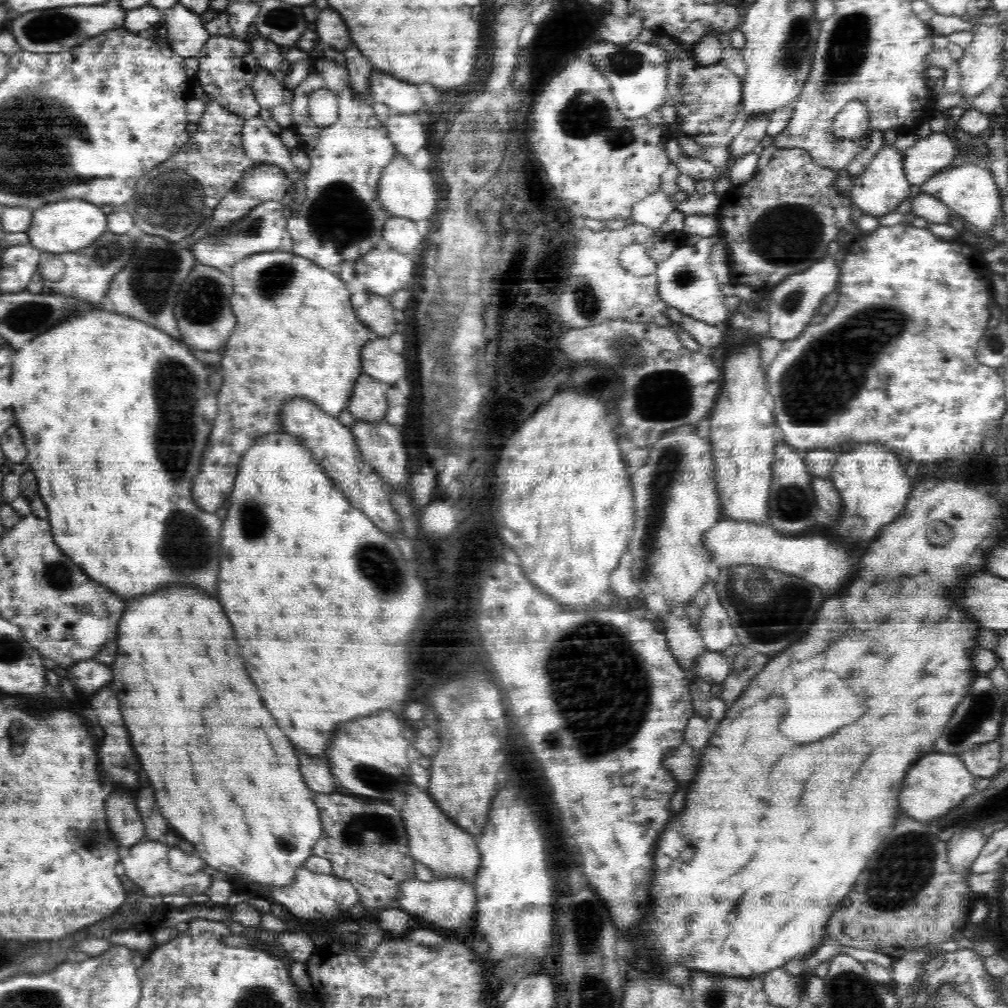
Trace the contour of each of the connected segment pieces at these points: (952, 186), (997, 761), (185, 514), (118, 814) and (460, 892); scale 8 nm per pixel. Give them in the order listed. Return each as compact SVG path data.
M970 162L964 163L962 166L946 166L938 174L934 174L930 180L926 180L924 184L921 184L920 188L922 193L928 193L939 198L949 208L950 214L957 215L963 220L970 234L986 236L986 232L990 232L992 228L1000 226L1001 223L1004 224L1000 190L998 190L991 171L983 164Z
M998 741L974 746L963 752L960 758L974 777L993 778L1001 772L1001 745Z
M104 308L80 312L74 318L68 318L58 326L42 332L20 352L16 352L14 372L11 376L14 396L18 398L14 404L14 416L16 416L16 426L22 430L24 444L28 450L26 462L30 464L30 470L36 474L38 494L48 509L48 520L54 534L53 540L86 575L108 589L114 590L124 600L152 594L160 586L168 586L168 584L194 584L208 594L216 594L222 520L214 513L207 513L196 506L191 491L193 478L200 472L202 453L218 412L216 394L209 385L210 372L208 366L200 362L192 354L191 348L183 342L168 336L157 327L126 315L108 312Z
M112 790L110 798L106 800L106 816L108 826L118 838L118 845L131 847L145 836L145 826L136 801L130 796L128 790Z
M436 878L432 882L408 880L402 882L397 899L400 903L399 908L417 917L422 925L446 929L458 928L468 919L473 918L477 901L473 884L462 878Z

